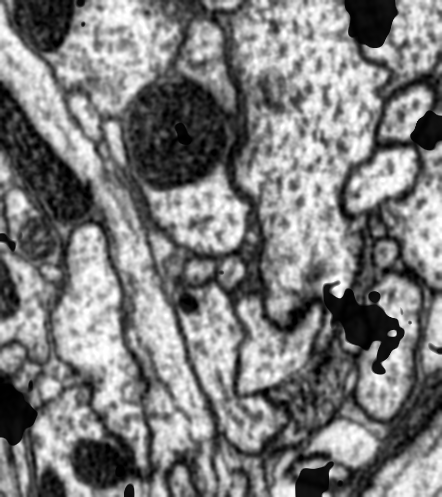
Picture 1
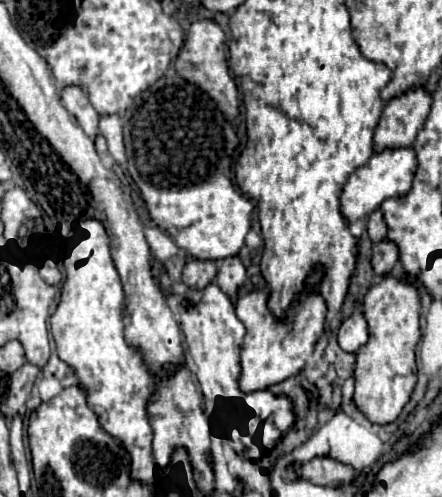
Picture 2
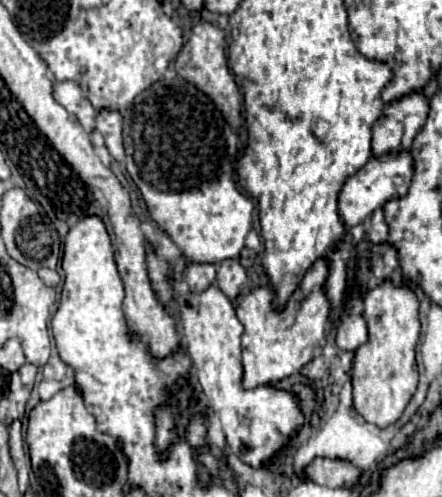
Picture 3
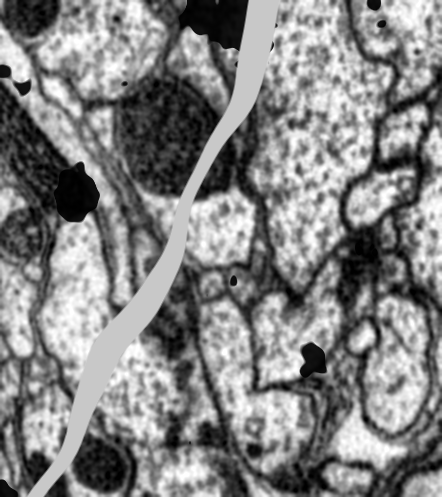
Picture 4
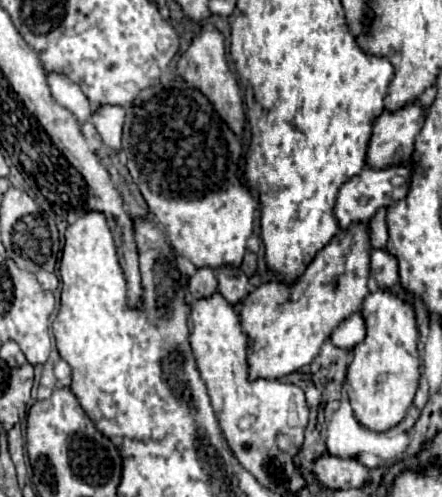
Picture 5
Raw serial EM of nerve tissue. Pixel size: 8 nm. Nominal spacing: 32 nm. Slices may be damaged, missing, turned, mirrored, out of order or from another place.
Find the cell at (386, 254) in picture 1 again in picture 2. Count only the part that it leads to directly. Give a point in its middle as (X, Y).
(385, 255)

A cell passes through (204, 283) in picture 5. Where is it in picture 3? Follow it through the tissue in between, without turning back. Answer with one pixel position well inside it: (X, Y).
(198, 276)

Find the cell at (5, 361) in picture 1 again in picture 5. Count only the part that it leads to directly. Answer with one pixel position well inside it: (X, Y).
(11, 352)

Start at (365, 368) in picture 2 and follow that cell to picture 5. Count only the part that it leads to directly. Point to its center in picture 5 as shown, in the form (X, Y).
(381, 383)

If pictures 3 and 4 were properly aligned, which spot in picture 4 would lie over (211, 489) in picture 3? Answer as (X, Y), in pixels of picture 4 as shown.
(220, 493)

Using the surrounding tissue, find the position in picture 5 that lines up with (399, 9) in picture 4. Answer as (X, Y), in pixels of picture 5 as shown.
(397, 8)

